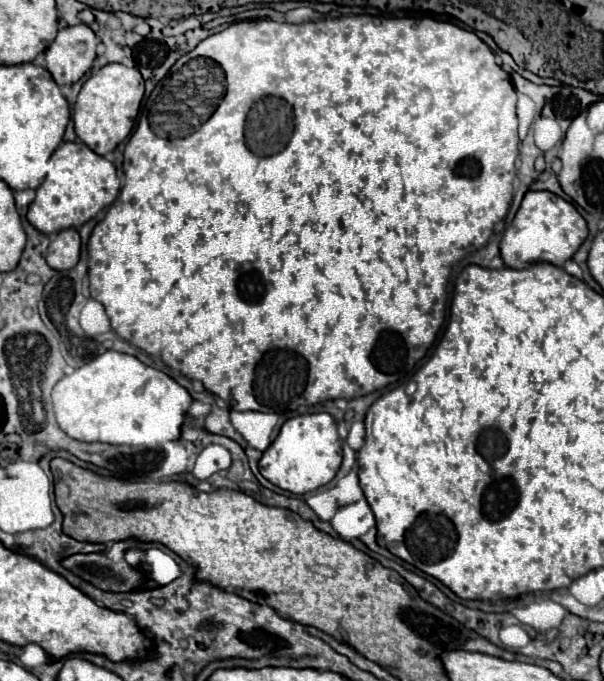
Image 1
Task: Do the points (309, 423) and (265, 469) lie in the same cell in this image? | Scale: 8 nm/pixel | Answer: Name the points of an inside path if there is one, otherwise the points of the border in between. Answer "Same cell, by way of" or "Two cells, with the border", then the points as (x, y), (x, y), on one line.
Same cell, by way of (304, 443), (271, 471)

